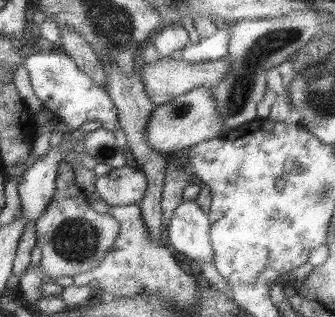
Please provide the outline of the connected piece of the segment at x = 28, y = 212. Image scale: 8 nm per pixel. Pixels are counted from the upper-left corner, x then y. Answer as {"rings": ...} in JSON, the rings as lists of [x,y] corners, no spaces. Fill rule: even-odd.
{"rings":[[[80,129],[69,132],[71,135],[68,143],[61,143],[54,149],[49,147],[44,158],[30,163],[17,182],[16,189],[25,225],[34,223],[43,214],[55,189],[57,164],[68,153],[73,152],[79,140],[83,141],[83,132]]]}

